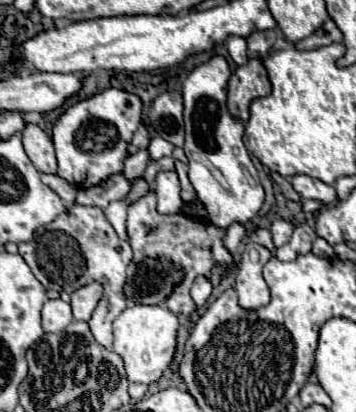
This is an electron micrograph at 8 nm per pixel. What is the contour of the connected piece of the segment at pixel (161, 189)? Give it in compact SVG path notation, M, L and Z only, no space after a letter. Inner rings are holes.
M174 171L156 175L154 193L156 193L156 199L158 199L158 213L174 215L174 213L180 211L180 207L182 207L180 181L178 181L178 175Z

